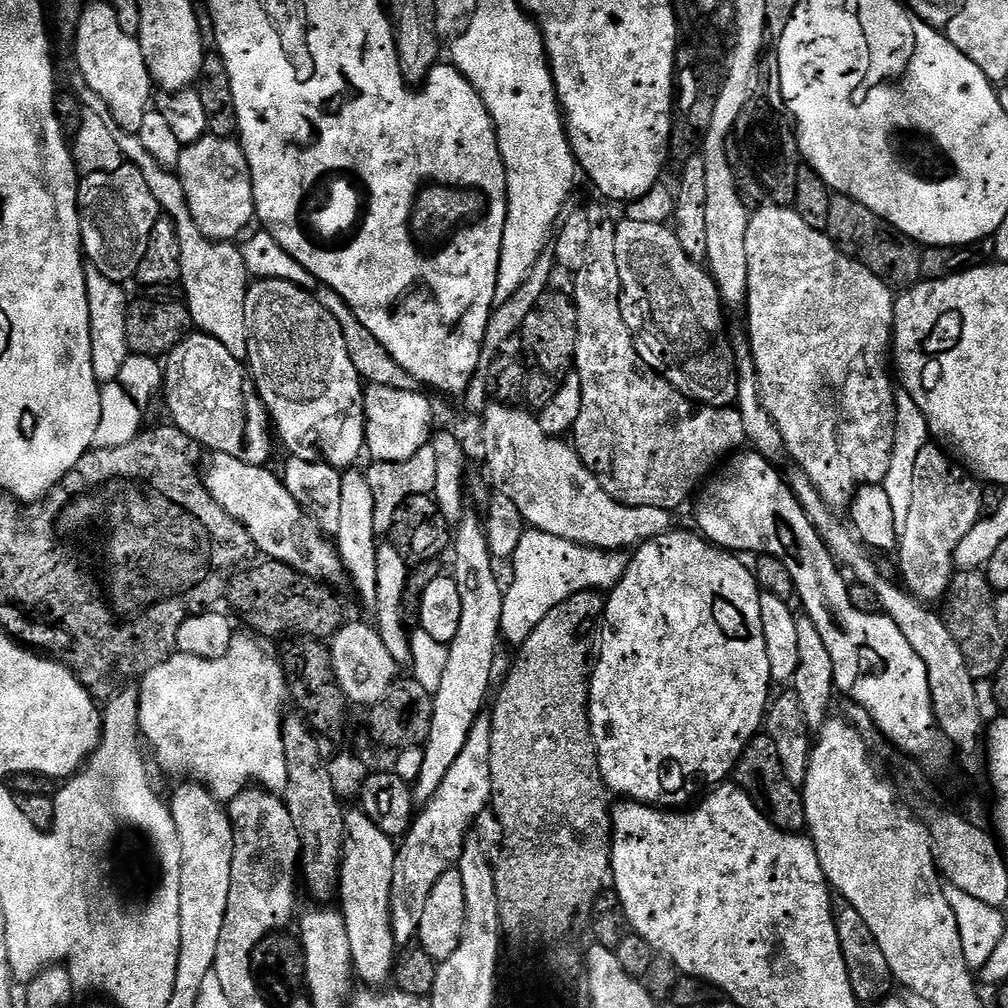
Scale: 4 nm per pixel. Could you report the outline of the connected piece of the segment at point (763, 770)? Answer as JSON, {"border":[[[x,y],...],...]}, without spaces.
{"border":[[[757,734],[746,746],[746,750],[738,758],[734,782],[758,806],[763,816],[772,821],[772,825],[783,832],[797,834],[805,831],[804,798],[801,789],[795,788],[782,774],[782,762],[778,758],[778,749],[767,734]]]}

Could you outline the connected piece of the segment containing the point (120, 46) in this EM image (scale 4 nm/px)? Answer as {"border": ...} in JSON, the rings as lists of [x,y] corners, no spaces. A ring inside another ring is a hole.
{"border":[[[111,3],[92,4],[87,8],[88,5],[79,13],[78,19],[75,21],[75,24],[77,23],[76,64],[80,67],[79,79],[94,94],[98,94],[98,98],[102,98],[102,102],[108,107],[107,115],[110,117],[111,123],[121,133],[135,134],[138,126],[142,126],[142,118],[146,118],[154,100],[152,75],[148,73],[148,67],[142,58],[140,41],[133,33],[131,36],[125,25],[120,23],[120,13],[116,11]]]}

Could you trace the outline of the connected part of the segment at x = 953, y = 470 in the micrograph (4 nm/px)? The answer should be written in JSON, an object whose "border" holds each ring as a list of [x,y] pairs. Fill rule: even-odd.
{"border":[[[925,446],[914,458],[914,490],[910,490],[910,514],[898,532],[898,557],[900,556],[900,576],[903,587],[921,602],[943,601],[948,591],[948,583],[954,575],[954,557],[958,542],[970,534],[970,530],[982,519],[980,507],[984,488],[971,472],[960,467],[943,448]]]}

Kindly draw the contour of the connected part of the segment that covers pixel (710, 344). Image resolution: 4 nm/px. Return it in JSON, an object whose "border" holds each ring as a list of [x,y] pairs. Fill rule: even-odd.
{"border":[[[621,219],[614,234],[614,258],[620,279],[622,322],[626,322],[631,330],[636,353],[642,362],[649,364],[659,376],[669,380],[682,395],[693,402],[709,408],[735,405],[737,375],[734,371],[734,352],[724,337],[725,309],[712,273],[688,257],[678,243],[675,231],[667,223]]]}

